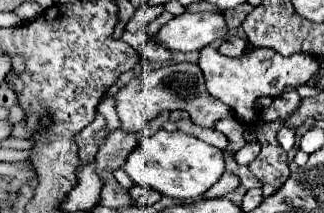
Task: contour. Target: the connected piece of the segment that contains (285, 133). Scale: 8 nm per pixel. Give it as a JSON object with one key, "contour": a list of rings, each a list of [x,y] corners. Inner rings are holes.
{"contour":[[[283,126],[279,132],[277,132],[277,142],[281,144],[281,148],[283,150],[291,150],[293,146],[295,146],[295,130],[291,130],[291,128],[287,128],[287,126]]]}

